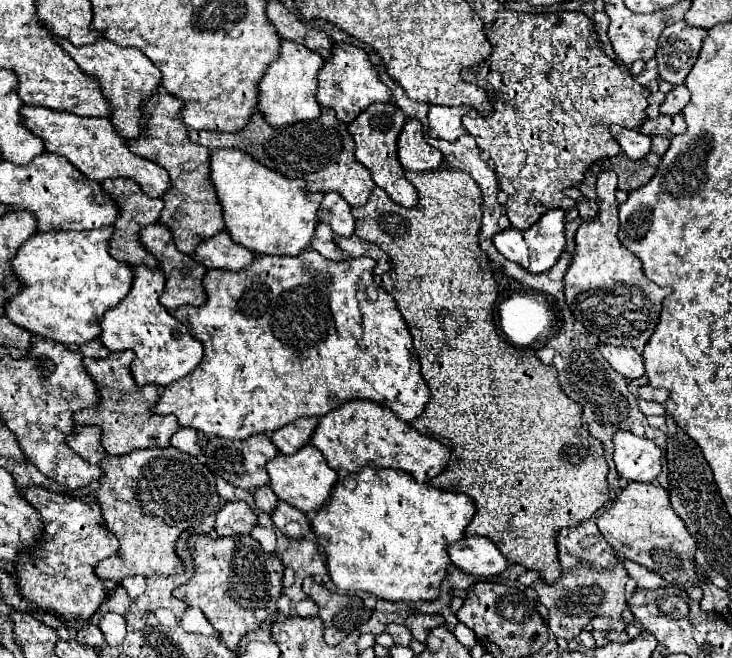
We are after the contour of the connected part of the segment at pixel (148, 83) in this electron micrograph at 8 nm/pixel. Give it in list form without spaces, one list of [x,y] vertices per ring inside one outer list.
[[[60,38],[58,42],[74,60],[76,64],[86,72],[92,74],[100,80],[102,92],[108,98],[110,106],[112,106],[112,124],[116,126],[116,130],[124,136],[124,138],[138,138],[142,134],[142,110],[144,110],[144,102],[148,102],[150,94],[158,92],[160,88],[160,70],[152,64],[152,60],[132,48],[132,46],[116,46],[114,42],[108,42],[106,38],[100,38],[98,42],[90,44],[90,46],[72,46],[72,42],[68,42],[66,38]]]

